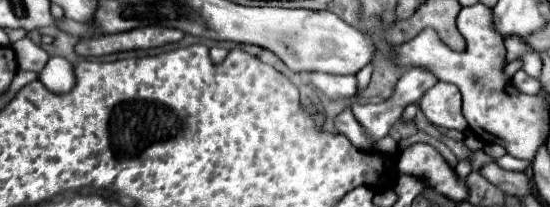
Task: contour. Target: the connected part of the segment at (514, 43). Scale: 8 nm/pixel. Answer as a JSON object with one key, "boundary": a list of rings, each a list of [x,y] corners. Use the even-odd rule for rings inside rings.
{"boundary":[[[507,37],[504,39],[504,44],[507,50],[506,63],[517,60],[522,54],[533,51],[533,49],[522,43],[517,37]]]}

